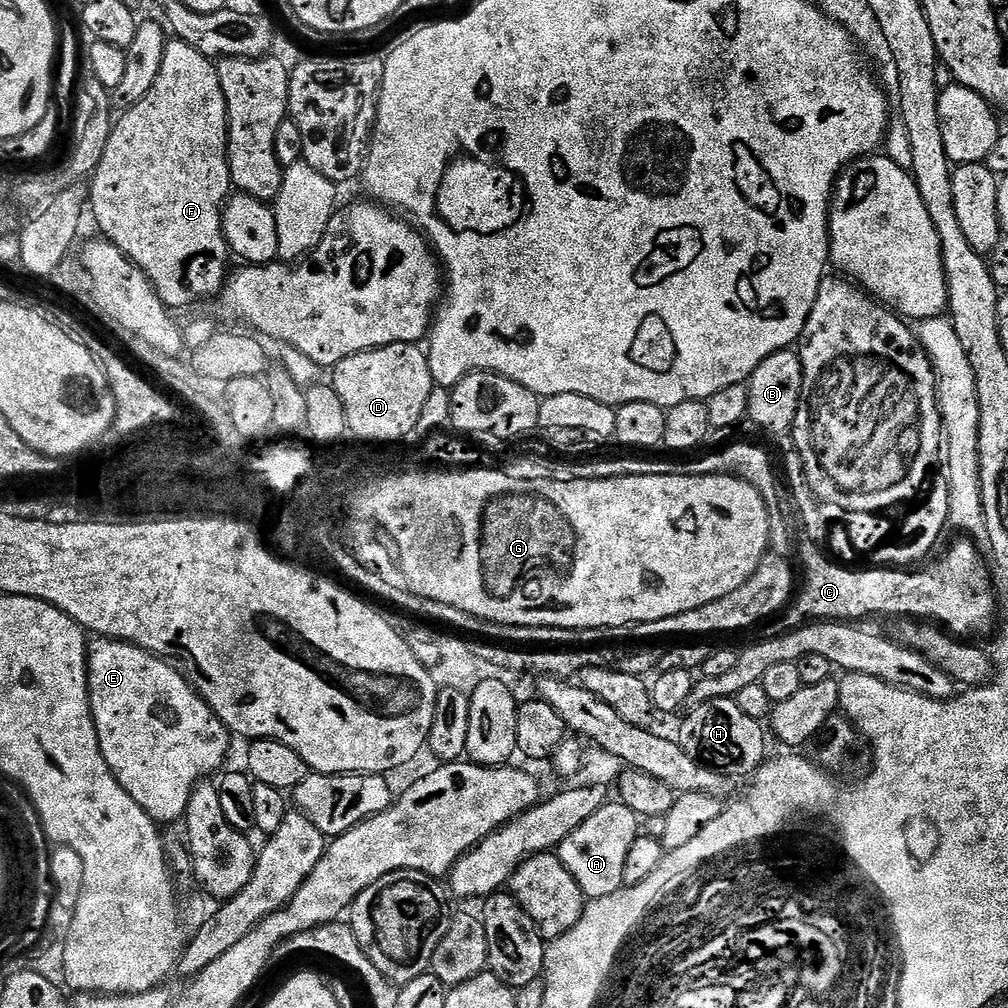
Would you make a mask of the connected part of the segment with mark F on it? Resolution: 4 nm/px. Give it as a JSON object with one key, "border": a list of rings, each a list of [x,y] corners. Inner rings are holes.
{"border":[[[175,38],[169,39],[166,54],[162,54],[162,71],[158,73],[154,86],[150,86],[150,94],[146,94],[146,98],[142,98],[142,102],[127,109],[121,116],[124,117],[121,120],[119,117],[113,123],[110,142],[106,142],[106,154],[102,154],[102,162],[90,177],[90,185],[92,184],[90,216],[96,219],[96,224],[100,227],[99,235],[114,246],[118,246],[118,250],[122,250],[122,254],[130,257],[144,271],[146,278],[154,286],[158,298],[169,310],[191,309],[200,304],[199,300],[204,300],[207,296],[215,297],[224,287],[224,282],[230,275],[230,267],[228,268],[230,253],[224,237],[224,217],[222,215],[222,209],[228,203],[230,193],[233,191],[228,165],[228,107],[226,106],[226,94],[222,94],[222,82],[216,73],[216,64],[209,57],[194,50],[194,46],[186,46],[186,42]]]}

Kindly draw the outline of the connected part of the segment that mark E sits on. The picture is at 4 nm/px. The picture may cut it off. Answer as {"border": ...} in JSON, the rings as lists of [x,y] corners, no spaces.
{"border":[[[93,639],[88,646],[88,697],[106,766],[110,766],[122,790],[126,790],[157,825],[179,821],[188,810],[196,785],[207,781],[211,772],[219,773],[225,767],[230,739],[228,728],[194,691],[192,683],[153,652],[124,640]]]}

